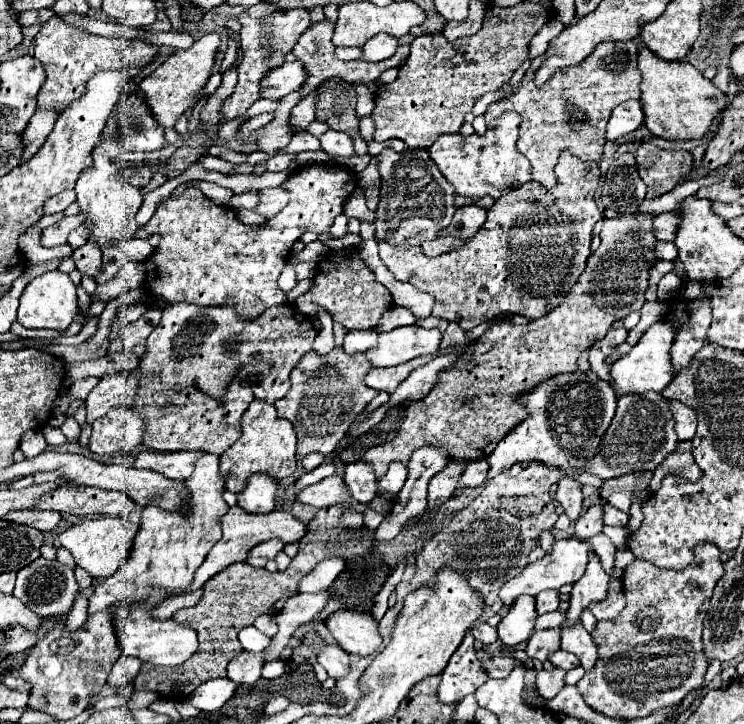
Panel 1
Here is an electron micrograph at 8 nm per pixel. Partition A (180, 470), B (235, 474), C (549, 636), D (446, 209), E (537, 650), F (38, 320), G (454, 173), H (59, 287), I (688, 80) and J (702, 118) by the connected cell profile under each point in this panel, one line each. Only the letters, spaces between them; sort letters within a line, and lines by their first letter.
A
B
C E
D
F H
G
I J

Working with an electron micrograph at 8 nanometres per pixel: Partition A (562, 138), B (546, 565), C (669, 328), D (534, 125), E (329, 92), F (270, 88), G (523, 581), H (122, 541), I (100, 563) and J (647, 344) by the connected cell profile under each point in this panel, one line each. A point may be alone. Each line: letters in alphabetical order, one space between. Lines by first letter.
A D
B G
C J
E
F
H I

